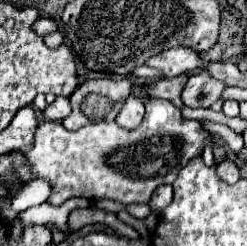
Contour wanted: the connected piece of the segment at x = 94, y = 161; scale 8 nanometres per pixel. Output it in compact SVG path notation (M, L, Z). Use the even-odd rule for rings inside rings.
M149 99L143 123L135 131L123 131L113 123L91 123L77 131L65 129L59 121L41 121L35 133L35 145L25 153L29 165L17 169L21 181L45 177L53 183L53 193L47 199L51 205L61 205L71 197L111 199L121 205L143 205L151 201L151 193L159 185L173 183L179 171L203 153L215 139L201 127L199 121L183 119L181 109L171 101Z

